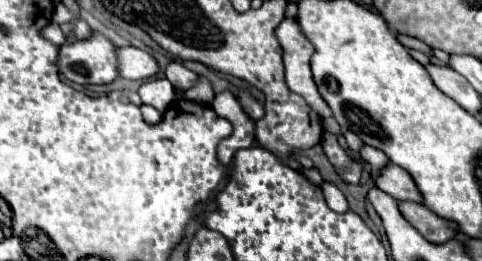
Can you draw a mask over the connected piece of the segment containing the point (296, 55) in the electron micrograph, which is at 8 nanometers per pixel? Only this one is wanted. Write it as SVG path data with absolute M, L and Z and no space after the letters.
M284 19L276 31L276 37L284 49L284 67L286 67L286 83L288 87L302 95L306 103L320 115L332 117L330 107L326 107L322 95L318 95L316 83L310 71L310 57L314 53L314 45L304 39L300 25L294 19Z

